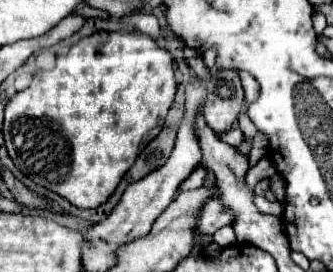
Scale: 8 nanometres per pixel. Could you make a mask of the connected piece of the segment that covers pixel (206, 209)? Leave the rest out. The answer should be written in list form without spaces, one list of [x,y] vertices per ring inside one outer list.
[[[214,197],[202,207],[196,231],[212,235],[220,227],[232,225],[232,223],[234,223],[234,215],[230,215],[230,211],[226,211],[226,207],[222,207],[222,201],[218,197]]]

